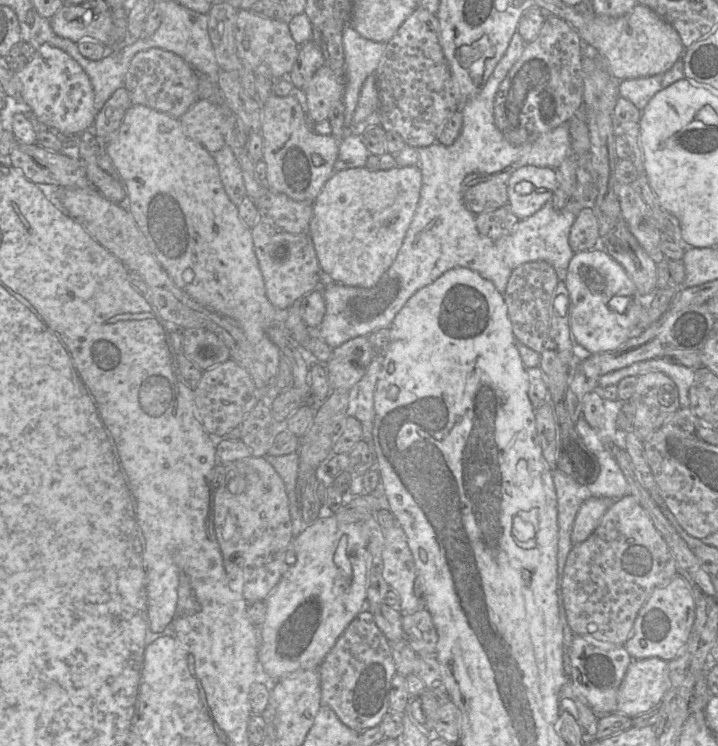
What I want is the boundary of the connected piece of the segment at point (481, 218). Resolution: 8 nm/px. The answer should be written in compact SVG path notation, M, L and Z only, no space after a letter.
M509 202L493 211L475 215L478 231L493 240L508 235L518 223L519 219L513 213Z

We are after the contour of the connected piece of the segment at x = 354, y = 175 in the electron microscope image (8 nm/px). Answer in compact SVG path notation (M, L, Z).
M418 165L390 170L349 168L333 174L313 203L310 235L320 269L328 277L346 286L371 288L397 257L420 199L422 174Z

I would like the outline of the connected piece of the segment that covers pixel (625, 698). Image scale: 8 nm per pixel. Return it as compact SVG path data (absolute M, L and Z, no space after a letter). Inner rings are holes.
M652 657L633 659L619 687L616 712L630 718L658 708L668 688L668 662Z

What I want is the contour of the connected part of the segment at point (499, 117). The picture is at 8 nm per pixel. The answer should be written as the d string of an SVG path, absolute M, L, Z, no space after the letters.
M548 15L538 37L526 43L520 58L500 84L494 100L494 120L513 145L534 142L539 136L568 123L583 106L583 44L565 20Z

